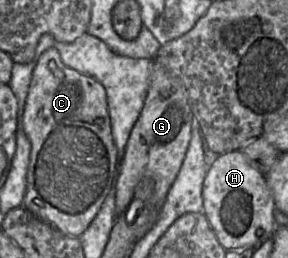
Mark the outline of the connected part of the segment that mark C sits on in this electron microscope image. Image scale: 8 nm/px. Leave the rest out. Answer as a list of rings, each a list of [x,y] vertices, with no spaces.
[[[50,47],[33,70],[22,125],[31,143],[23,206],[61,232],[79,237],[107,197],[117,165],[104,86],[66,66],[58,50]]]

